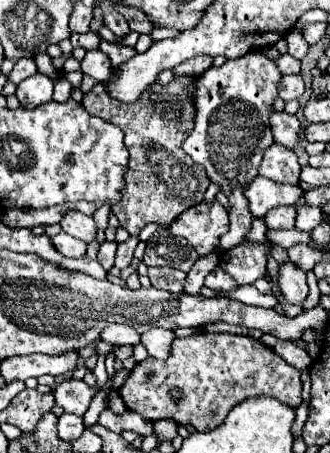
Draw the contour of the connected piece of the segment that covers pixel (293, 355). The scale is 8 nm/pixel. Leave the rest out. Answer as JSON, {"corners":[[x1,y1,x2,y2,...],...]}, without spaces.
{"corners":[[278,340,272,348,280,358,283,358,290,366,296,370,308,370,314,362,314,358,308,356,308,352,296,344,290,344,290,341]]}

